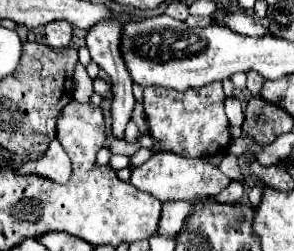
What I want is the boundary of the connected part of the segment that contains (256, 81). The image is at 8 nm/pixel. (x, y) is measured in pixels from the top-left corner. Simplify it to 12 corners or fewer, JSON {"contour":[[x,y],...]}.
{"contour":[[254,70],[246,72],[247,90],[259,96],[265,78]]}

